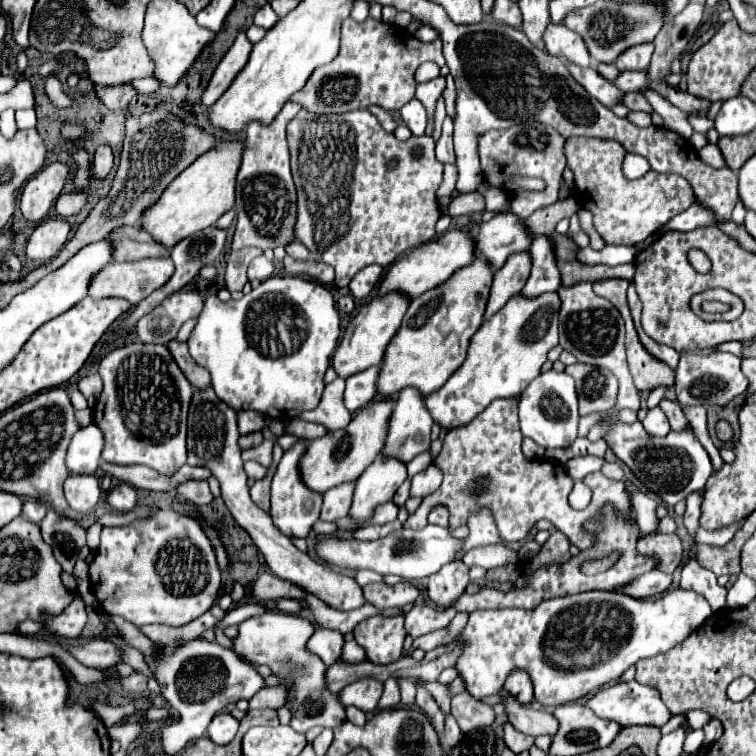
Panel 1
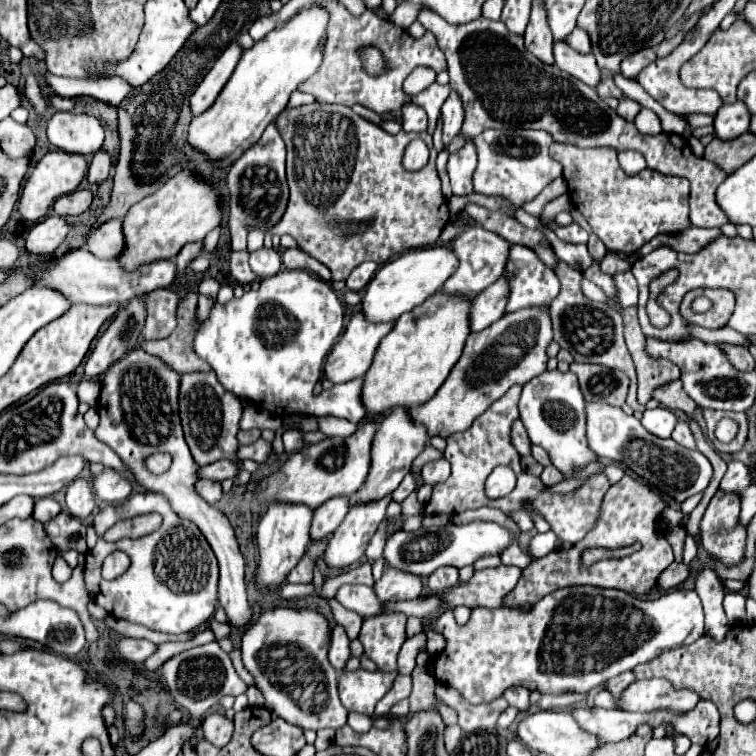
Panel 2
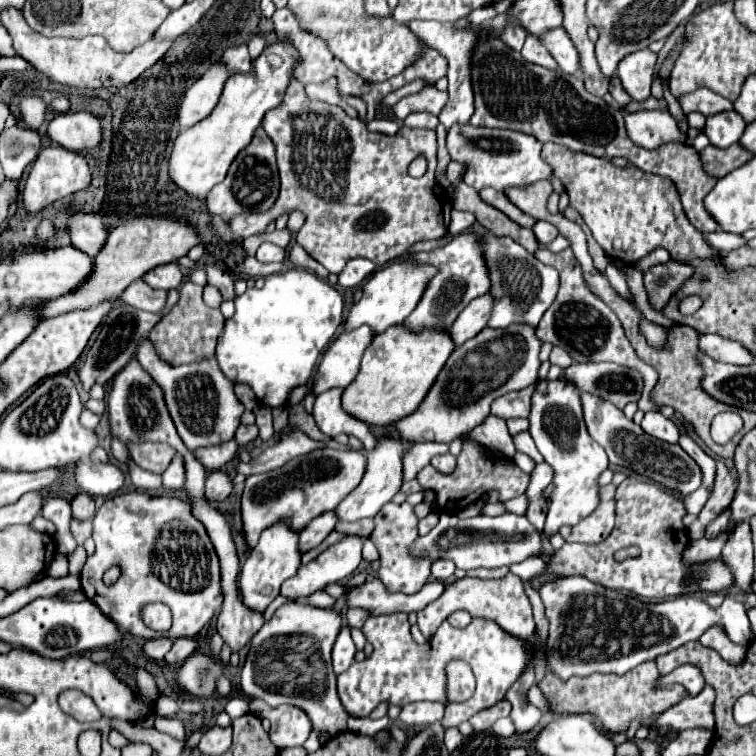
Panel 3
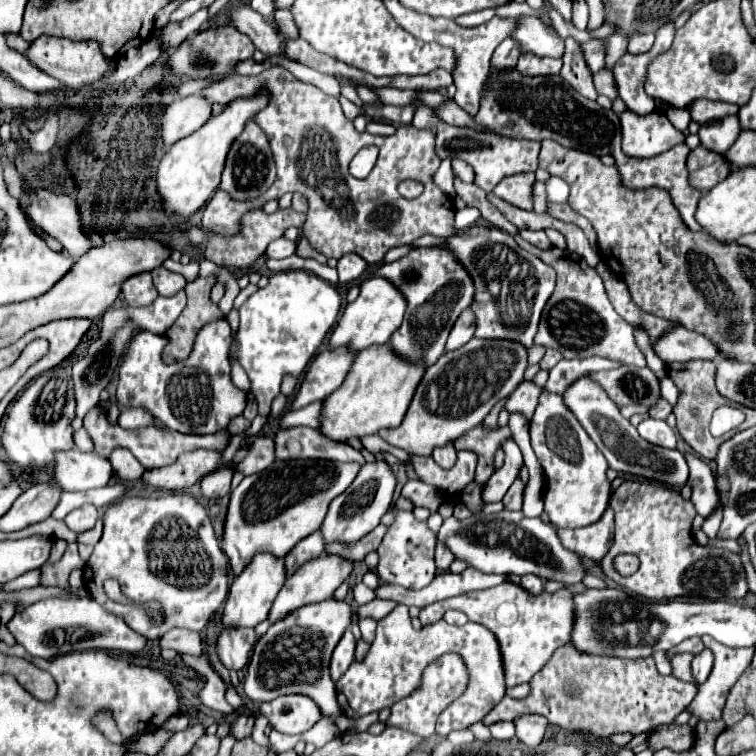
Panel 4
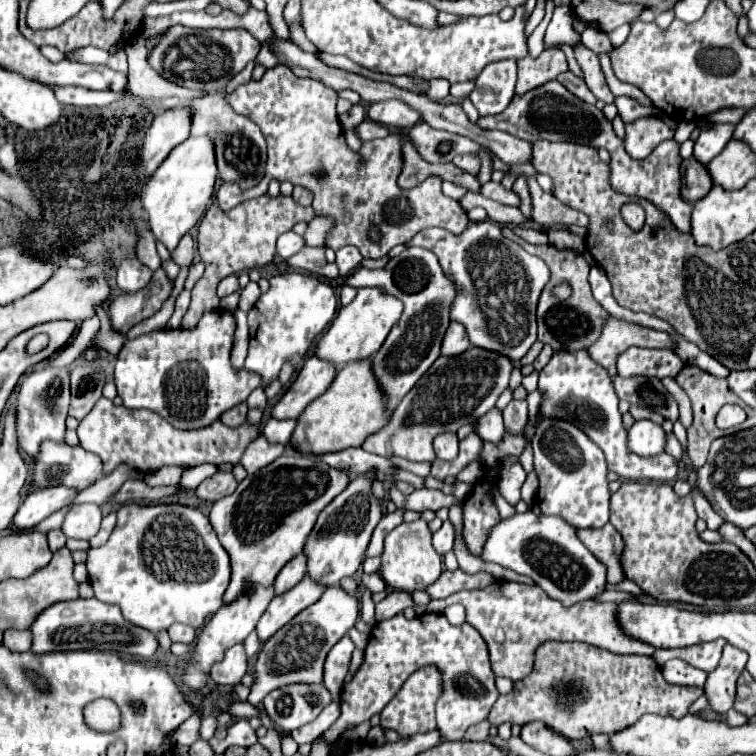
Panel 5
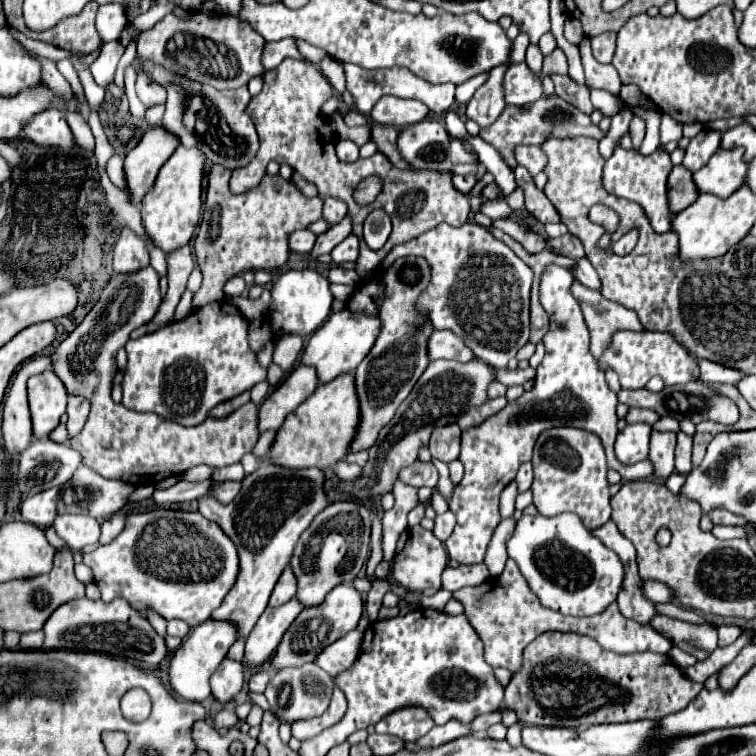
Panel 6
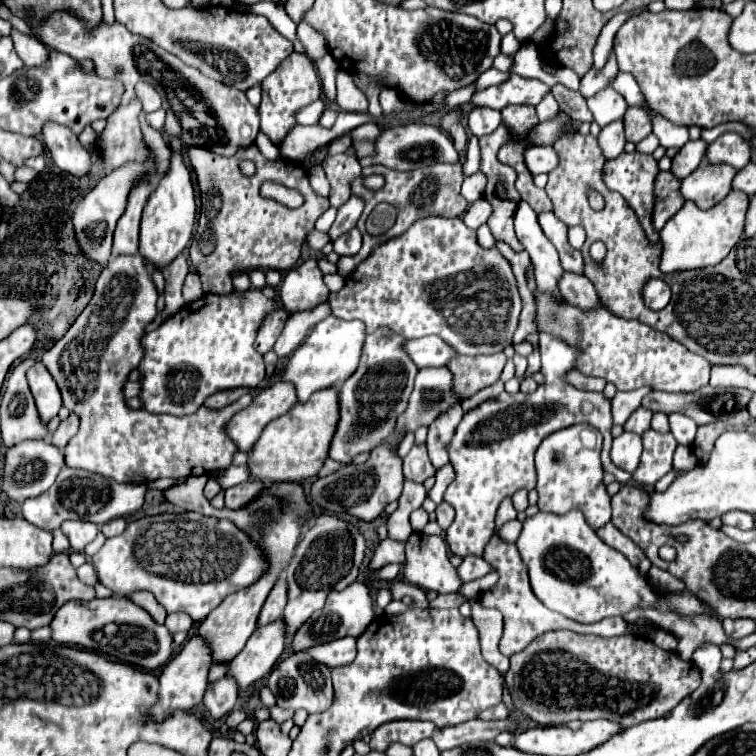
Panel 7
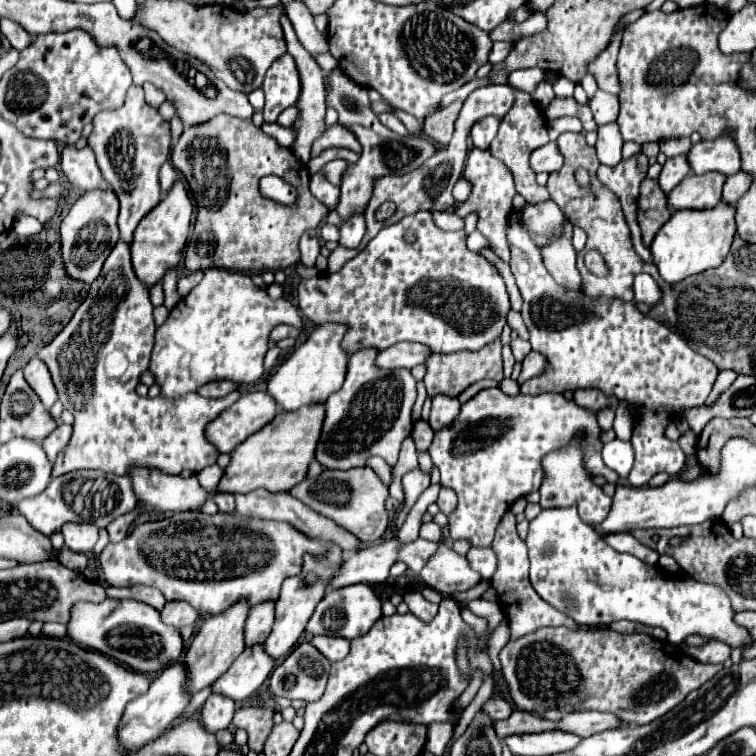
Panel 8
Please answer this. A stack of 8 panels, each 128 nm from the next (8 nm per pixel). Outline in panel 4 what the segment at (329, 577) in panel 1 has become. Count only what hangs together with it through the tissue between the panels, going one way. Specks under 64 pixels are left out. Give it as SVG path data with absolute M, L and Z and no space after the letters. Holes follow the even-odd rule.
M226 320L206 324L198 336L192 354L184 362L164 364L160 354L164 336L152 332L138 332L136 340L128 344L128 352L120 364L120 380L116 398L120 404L144 404L164 426L182 434L214 434L226 430L228 424L244 412L246 394L230 380L228 344L232 330ZM466 568L462 574L452 574L452 572L436 574L436 578L420 592L412 592L412 590L392 586L392 584L380 584L374 592L376 592L376 598L380 600L394 600L396 604L424 608L432 602L452 598L452 596L472 592L472 590L492 588L506 580L508 580L506 574L484 574L484 572L476 572L474 568Z

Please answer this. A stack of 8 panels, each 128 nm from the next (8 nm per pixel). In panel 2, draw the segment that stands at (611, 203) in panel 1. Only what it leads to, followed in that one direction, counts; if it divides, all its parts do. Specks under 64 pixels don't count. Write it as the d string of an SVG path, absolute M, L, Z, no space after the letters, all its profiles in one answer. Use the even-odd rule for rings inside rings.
M554 142L552 158L564 166L564 178L568 182L568 192L572 194L572 204L578 208L588 220L592 232L606 244L608 250L620 250L626 254L634 254L642 244L652 240L656 234L678 232L690 226L690 184L684 178L664 176L650 168L644 168L636 176L626 176L620 168L617 151L613 148L578 148L574 144L558 144Z

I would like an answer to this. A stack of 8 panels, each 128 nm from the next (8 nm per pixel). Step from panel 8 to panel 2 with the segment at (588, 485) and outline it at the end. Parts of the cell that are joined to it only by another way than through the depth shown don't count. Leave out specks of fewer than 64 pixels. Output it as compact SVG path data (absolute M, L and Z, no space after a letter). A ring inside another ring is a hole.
M546 370L542 376L532 378L524 388L520 396L520 420L532 440L532 444L542 446L550 458L552 464L564 474L570 476L572 468L584 466L598 456L588 448L586 442L586 416L584 416L584 398L578 388L578 380L572 372L558 372L558 370ZM552 530L546 532L546 534L536 534L528 544L528 556L532 560L536 560L536 558L542 558L542 556L550 554L554 550L554 546L556 546L556 540L558 538L556 538L556 534Z

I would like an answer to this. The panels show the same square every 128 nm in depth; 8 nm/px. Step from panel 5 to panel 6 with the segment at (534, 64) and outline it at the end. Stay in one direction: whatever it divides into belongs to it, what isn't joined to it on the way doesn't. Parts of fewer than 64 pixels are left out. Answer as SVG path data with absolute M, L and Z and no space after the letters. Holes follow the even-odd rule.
M554 50L552 54L544 56L544 76L552 76L552 74L568 74L568 64L566 64L566 56L562 50ZM526 62L510 64L504 76L504 90L506 90L506 104L522 106L538 100L544 92L542 76L534 74Z

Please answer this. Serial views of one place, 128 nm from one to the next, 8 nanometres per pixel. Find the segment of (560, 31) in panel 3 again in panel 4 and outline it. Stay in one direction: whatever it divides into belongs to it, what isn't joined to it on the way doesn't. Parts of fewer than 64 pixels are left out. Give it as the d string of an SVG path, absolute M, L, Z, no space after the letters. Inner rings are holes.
M520 16L518 20L520 28L512 34L512 38L520 42L522 52L536 52L538 56L550 58L564 56L564 38L556 32L556 28L530 16Z

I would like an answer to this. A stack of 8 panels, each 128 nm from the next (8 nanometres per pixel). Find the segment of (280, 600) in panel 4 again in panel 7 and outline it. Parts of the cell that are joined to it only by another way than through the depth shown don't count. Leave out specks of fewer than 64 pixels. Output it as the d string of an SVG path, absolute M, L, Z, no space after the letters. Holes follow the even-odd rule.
M282 618L266 626L258 626L248 638L244 650L234 660L230 660L230 668L226 674L236 678L240 688L248 688L272 670L272 666L282 656L286 644L288 630Z

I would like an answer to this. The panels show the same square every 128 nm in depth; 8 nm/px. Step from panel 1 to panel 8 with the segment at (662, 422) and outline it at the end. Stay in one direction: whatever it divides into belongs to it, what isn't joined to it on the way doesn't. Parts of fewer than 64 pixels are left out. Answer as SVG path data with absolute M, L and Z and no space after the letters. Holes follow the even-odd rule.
M612 440L608 444L604 444L604 452L602 452L604 464L612 470L616 470L620 474L622 480L626 480L628 472L632 470L634 464L634 448L630 442L624 440Z

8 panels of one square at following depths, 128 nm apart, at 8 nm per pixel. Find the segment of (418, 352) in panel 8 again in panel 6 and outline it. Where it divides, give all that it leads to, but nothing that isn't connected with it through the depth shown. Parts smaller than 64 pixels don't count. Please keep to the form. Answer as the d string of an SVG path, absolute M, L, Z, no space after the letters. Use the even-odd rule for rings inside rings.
M436 330L432 334L430 344L430 360L458 360L458 362L468 362L476 358L472 350L464 344L460 336L456 336L452 330ZM531 366L526 369L518 368L516 370L496 368L496 379L505 386L521 385L530 379L534 379L535 375L536 370Z

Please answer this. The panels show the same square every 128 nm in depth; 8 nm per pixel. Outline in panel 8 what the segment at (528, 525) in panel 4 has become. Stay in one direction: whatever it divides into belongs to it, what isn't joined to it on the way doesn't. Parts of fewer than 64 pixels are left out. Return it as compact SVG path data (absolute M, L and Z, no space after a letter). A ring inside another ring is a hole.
M576 508L542 510L530 522L526 546L534 590L542 600L570 614L578 624L634 620L664 628L672 644L680 644L690 634L716 638L730 648L752 644L748 632L732 620L730 600L720 588L692 580L692 576L670 576L666 580L656 566L648 566L632 554L620 554L610 548L592 526L580 520Z

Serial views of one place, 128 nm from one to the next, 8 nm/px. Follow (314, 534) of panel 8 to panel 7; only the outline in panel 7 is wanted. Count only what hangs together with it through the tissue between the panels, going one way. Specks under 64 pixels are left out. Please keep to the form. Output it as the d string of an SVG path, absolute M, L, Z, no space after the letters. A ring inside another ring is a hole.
M248 480L238 486L226 488L226 506L234 510L244 506L248 500L252 500L252 496L256 496L256 492L260 492L260 488L262 488L260 480Z

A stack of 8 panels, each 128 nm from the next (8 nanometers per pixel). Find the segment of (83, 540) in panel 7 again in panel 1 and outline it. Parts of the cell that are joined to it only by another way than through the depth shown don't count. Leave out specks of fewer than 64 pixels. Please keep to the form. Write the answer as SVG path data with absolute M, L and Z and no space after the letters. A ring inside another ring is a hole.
M72 474L64 480L64 496L76 514L88 514L102 496L100 480L88 474Z

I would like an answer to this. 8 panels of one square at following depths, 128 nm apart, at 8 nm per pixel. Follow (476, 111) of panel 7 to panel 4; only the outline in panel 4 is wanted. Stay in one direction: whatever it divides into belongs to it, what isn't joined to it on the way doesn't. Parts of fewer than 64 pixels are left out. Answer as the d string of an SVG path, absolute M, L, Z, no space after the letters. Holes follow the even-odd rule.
M506 38L494 52L492 56L492 66L498 68L498 70L504 70L504 68L512 68L516 66L520 58L520 44L516 44L516 40L510 40Z

